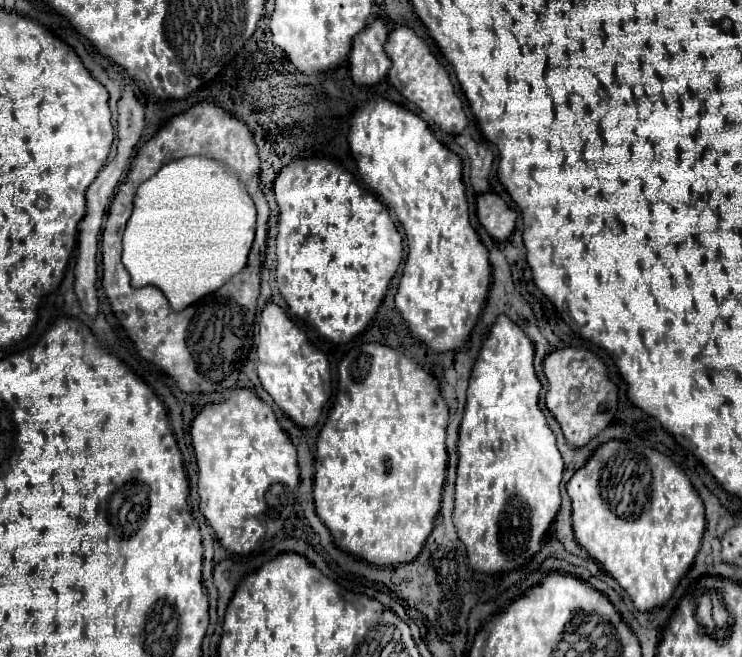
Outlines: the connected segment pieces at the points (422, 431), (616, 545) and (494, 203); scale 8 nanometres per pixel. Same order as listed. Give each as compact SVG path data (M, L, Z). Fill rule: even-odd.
M370 342L370 344L362 344L356 350L350 350L340 366L338 366L338 396L336 396L336 404L328 414L328 420L324 424L324 428L320 430L318 442L316 442L316 474L314 474L314 504L316 504L316 514L320 516L320 520L326 524L326 528L332 534L334 544L340 550L346 550L362 560L366 560L368 564L374 566L398 566L398 564L406 564L412 562L426 538L430 536L432 528L434 528L434 520L438 516L440 510L440 498L442 498L442 486L446 480L446 464L448 464L448 454L446 454L446 424L448 424L448 406L444 402L444 398L440 396L438 384L436 380L424 370L420 368L414 360L410 360L408 356L404 356L402 352L378 344L378 342Z
M610 440L572 476L568 494L572 498L574 540L620 584L638 610L648 612L664 606L692 566L706 528L704 504L688 476L668 456L636 454L626 442Z
M482 192L476 200L480 224L496 240L506 240L516 224L516 212L494 192Z

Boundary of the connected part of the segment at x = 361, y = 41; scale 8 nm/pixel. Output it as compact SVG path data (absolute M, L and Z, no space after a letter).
M382 20L368 24L354 36L350 52L350 76L356 86L374 86L382 82L390 70L390 58L384 52L388 28Z

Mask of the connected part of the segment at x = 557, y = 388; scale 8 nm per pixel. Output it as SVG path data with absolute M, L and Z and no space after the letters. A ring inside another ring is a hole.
M560 348L546 356L544 374L548 378L546 406L562 426L566 442L582 448L600 434L614 418L618 390L606 374L604 362L586 348Z

